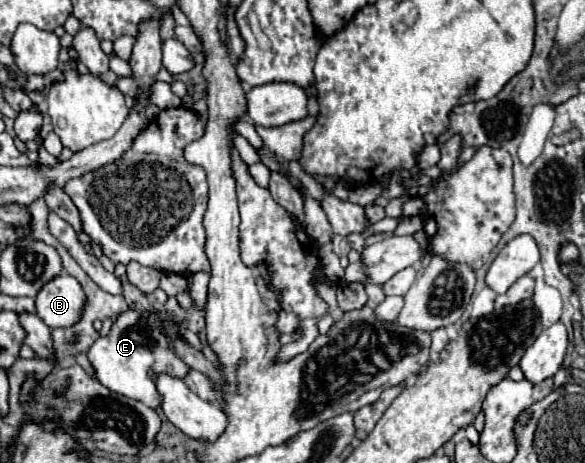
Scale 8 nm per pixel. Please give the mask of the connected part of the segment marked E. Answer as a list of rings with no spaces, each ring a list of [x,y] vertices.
[[[125,310],[125,314],[119,314],[117,320],[113,322],[113,328],[107,336],[97,338],[95,344],[89,348],[89,360],[95,368],[97,380],[127,398],[139,400],[149,408],[159,408],[161,406],[161,394],[157,392],[157,386],[153,382],[153,374],[169,374],[173,378],[185,378],[189,374],[189,366],[175,354],[175,350],[169,346],[173,344],[175,338],[181,336],[181,324],[171,318],[169,312],[165,310],[155,310],[155,312],[145,312],[141,314],[139,310]]]

